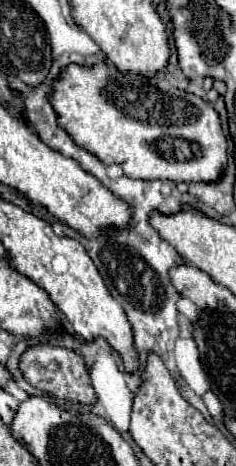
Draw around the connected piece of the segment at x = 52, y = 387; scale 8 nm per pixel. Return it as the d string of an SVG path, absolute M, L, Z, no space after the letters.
M50 345L32 347L22 355L20 371L30 385L48 393L50 397L66 399L66 401L74 401L74 403L84 403L84 405L96 401L96 393L90 383L90 375L86 371L86 367L82 365L82 357L70 349L50 347Z

